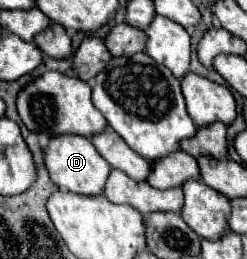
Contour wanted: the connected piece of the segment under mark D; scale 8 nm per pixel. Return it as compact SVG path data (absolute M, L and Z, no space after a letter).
M74 134L52 138L50 146L44 150L44 160L52 182L60 190L68 190L84 196L100 196L112 172L112 168L108 168L108 162L96 152L96 148L92 148L92 142L84 136L74 136Z

